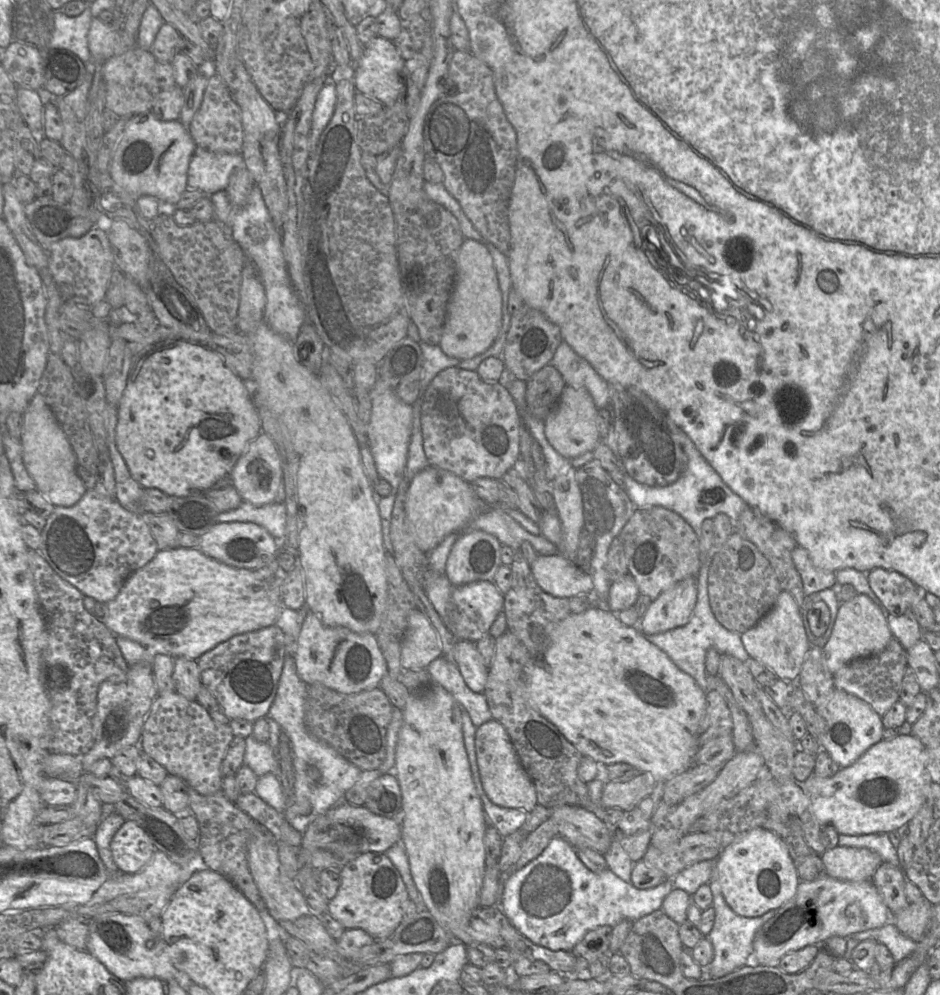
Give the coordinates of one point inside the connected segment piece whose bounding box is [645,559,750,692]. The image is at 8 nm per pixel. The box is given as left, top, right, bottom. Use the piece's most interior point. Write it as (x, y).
(686, 646)

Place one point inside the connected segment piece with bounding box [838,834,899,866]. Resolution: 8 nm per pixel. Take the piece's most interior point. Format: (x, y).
(879, 843)

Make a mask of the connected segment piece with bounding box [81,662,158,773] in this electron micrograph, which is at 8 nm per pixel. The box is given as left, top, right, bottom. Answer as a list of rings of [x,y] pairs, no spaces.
[[[139,662],[129,666],[124,681],[113,683],[104,681],[97,692],[97,707],[92,718],[93,744],[81,756],[84,773],[101,758],[112,759],[122,749],[138,745],[146,716],[158,695],[149,662]]]

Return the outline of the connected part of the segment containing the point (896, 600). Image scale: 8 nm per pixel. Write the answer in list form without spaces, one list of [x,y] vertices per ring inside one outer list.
[[[875,568],[866,574],[871,590],[887,614],[900,616],[924,597],[914,582],[895,570]]]

